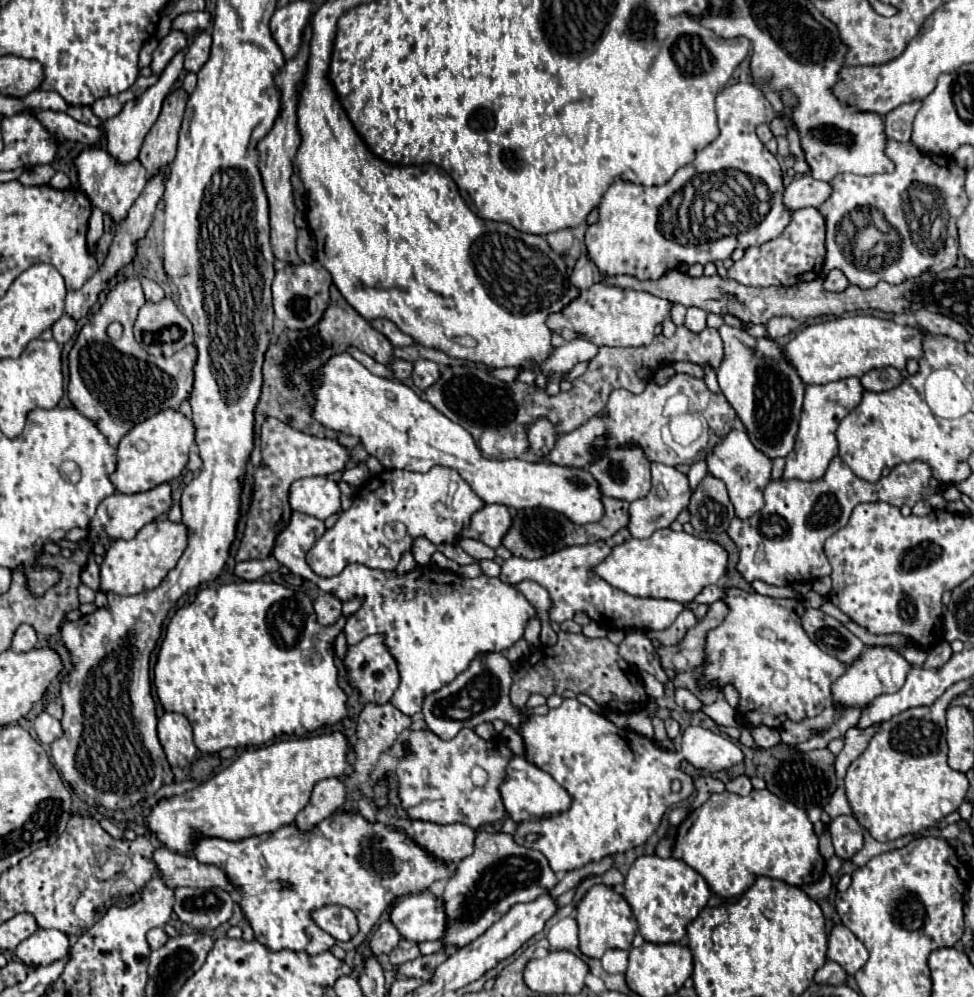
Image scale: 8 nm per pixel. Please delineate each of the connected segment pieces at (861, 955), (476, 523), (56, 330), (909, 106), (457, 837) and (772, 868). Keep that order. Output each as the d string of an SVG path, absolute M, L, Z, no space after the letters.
M835 925L829 933L827 959L845 967L849 975L855 975L867 963L869 953L865 945L845 925Z
M485 505L471 517L471 525L461 531L461 537L479 539L497 549L511 527L511 513L505 505Z
M63 315L59 321L55 321L55 325L51 327L51 331L53 331L53 339L59 345L63 345L63 343L67 343L73 337L73 333L75 333L75 321L69 319L69 315Z
M911 101L911 103L903 103L897 109L889 111L885 115L887 137L895 139L895 141L909 141L911 139L911 123L913 123L919 107L921 107L921 101Z
M417 819L411 821L411 827L405 833L423 851L447 865L457 865L461 859L473 853L475 831L463 823L437 825Z
M753 789L747 797L723 791L711 795L677 827L673 857L685 861L689 867L701 873L709 883L711 891L719 897L737 897L753 885L753 879L757 877L755 873L765 873L767 877L781 879L797 887L821 879L825 871L825 859L821 857L817 843L819 835L813 831L813 823L809 821L807 811L789 801L779 799L769 789Z

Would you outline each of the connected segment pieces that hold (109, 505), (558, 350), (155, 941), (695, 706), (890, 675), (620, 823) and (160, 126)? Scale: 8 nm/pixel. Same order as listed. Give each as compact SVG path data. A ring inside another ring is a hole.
M161 483L149 491L135 493L135 495L115 493L99 503L95 521L91 523L91 537L95 535L95 537L109 537L109 539L133 539L133 535L137 535L137 531L143 525L155 521L169 509L171 509L171 485L169 483Z
M573 339L573 341L567 341L559 347L555 347L551 351L551 355L543 361L541 365L541 373L535 381L535 385L539 387L545 387L547 385L547 375L549 371L571 371L577 363L581 361L591 361L593 357L597 355L597 345L589 343L587 339Z
M151 929L149 933L147 933L147 943L149 943L149 947L151 949L159 949L159 947L163 947L165 943L167 943L167 933L163 931L163 929Z
M677 689L675 691L675 701L677 701L679 707L683 707L687 711L699 711L703 707L703 703L687 689Z
M869 647L861 653L857 663L849 665L845 675L833 683L833 701L841 703L845 707L855 707L855 705L867 705L875 697L883 693L895 693L903 687L905 677L911 669L911 663L905 661L903 655L899 655L891 647Z
M563 699L563 703L557 709L551 709L547 715L533 715L521 729L523 741L525 741L525 757L535 763L539 769L547 771L557 783L561 783L573 797L573 805L569 811L553 817L553 819L541 819L541 821L523 821L519 823L519 829L515 833L517 843L525 845L527 835L537 833L537 841L527 841L527 847L533 847L541 851L551 869L561 875L571 869L581 869L583 865L591 861L601 861L603 857L625 853L629 849L635 849L643 845L659 827L661 817L665 811L687 799L695 787L693 779L681 771L681 761L693 763L697 769L715 773L721 769L729 769L733 765L739 765L743 761L743 751L737 747L737 743L729 741L723 735L717 735L703 727L687 727L683 731L683 743L681 751L663 751L659 749L651 739L639 737L633 731L623 731L617 725L613 725L609 719L605 719L599 713L593 713L589 707L579 703L577 699ZM679 779L683 783L679 793L671 791L671 781Z
M173 89L165 101L163 109L149 129L143 147L139 151L139 161L145 165L149 175L155 175L159 167L173 163L175 153L177 153L177 135L187 103L187 93L185 89Z

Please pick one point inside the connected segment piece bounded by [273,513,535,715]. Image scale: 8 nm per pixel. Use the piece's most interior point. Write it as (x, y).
(434, 630)

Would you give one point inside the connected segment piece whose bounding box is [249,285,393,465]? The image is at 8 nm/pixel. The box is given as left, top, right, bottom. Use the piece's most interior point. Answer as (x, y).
(285, 393)

